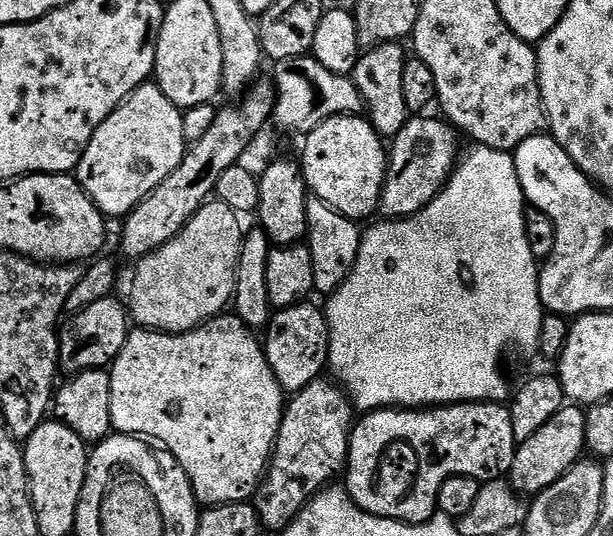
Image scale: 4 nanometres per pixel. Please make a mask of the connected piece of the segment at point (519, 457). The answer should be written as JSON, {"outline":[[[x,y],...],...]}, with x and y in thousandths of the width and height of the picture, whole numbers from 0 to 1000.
{"outline":[[[923,756],[871,815],[845,828],[838,845],[835,873],[827,882],[827,896],[840,916],[856,927],[883,924],[917,882],[923,882],[941,864],[956,841],[956,767],[946,756]]]}

